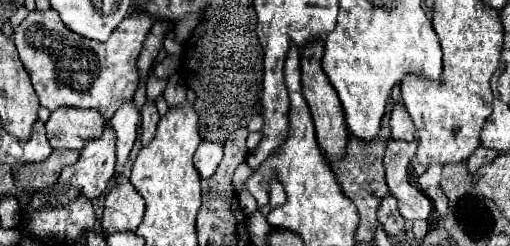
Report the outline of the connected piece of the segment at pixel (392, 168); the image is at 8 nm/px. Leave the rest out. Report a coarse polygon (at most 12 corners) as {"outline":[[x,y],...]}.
{"outline":[[390,140],[386,184],[406,220],[428,218],[432,204],[410,182],[418,140]]}

